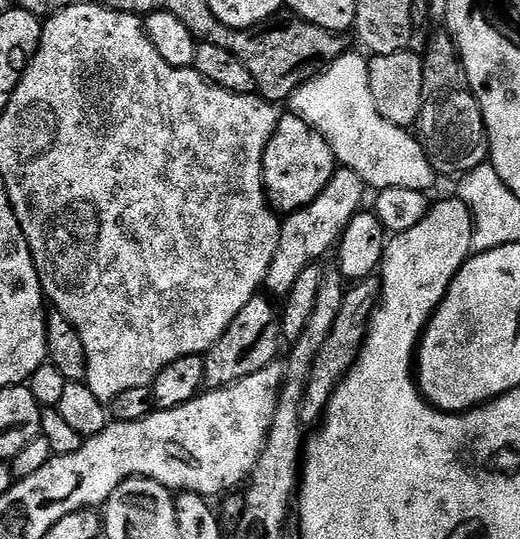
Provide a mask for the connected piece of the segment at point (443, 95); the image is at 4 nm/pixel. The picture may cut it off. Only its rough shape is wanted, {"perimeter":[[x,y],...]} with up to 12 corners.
{"perimeter":[[457,46],[423,50],[419,141],[438,175],[489,157]]}

